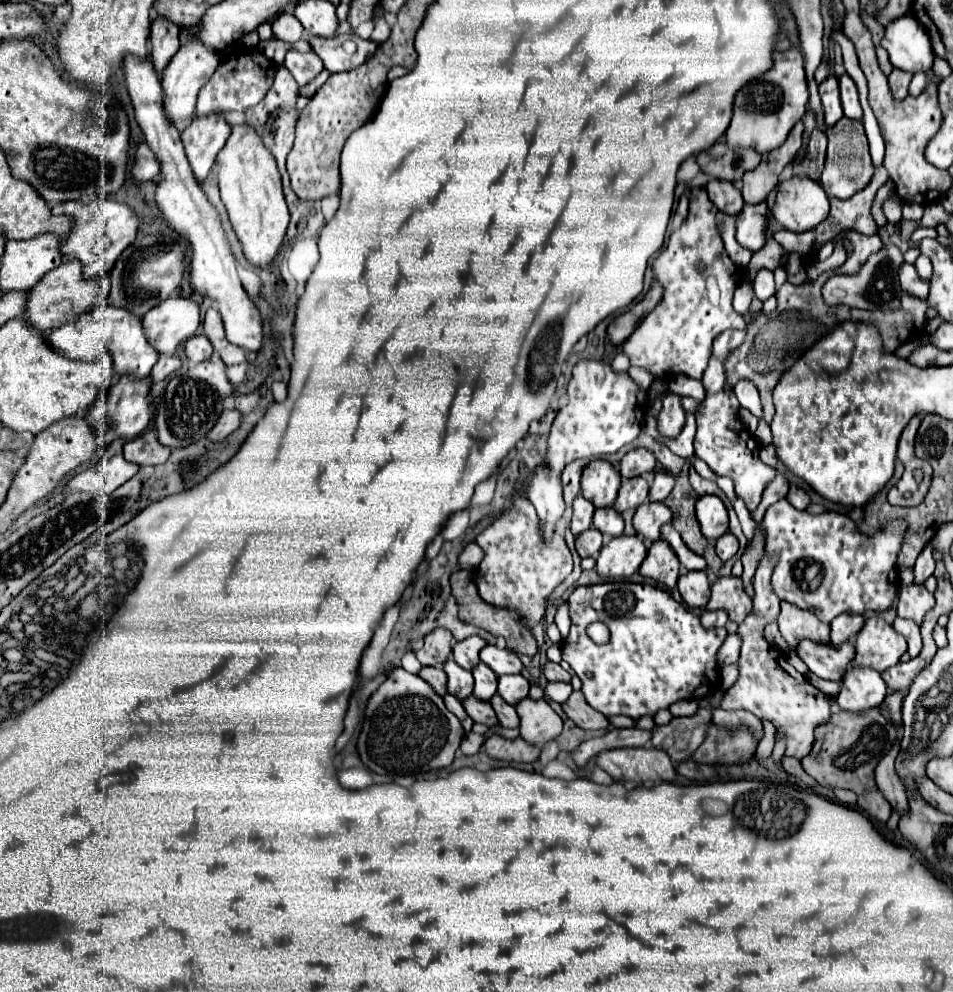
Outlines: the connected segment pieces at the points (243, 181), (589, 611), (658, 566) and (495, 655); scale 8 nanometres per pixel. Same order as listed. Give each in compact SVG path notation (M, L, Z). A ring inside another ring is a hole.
M243 124L231 128L231 136L217 156L217 166L221 200L229 212L245 256L255 266L267 266L275 258L289 224L289 212L281 190L281 174L275 158L263 146L263 140L255 128Z
M605 582L595 586L577 586L569 596L571 610L571 630L567 640L561 644L563 660L575 670L575 674L583 682L583 696L591 708L605 716L623 714L633 720L641 716L653 716L661 708L669 708L677 700L701 700L715 692L717 668L715 668L715 652L723 644L727 630L711 628L705 630L699 624L699 616L687 610L683 604L675 602L669 592L661 588L653 588L647 584L633 582ZM591 622L603 622L611 630L611 642L605 646L597 646L587 636L587 626Z
M657 540L651 548L647 558L643 560L643 566L639 568L639 574L645 578L653 578L655 582L675 588L677 578L679 578L679 560L675 558L675 552L667 546L667 542Z
M485 646L481 650L481 662L485 662L497 676L503 674L519 674L523 670L523 664L519 656L507 648L497 648L497 646Z

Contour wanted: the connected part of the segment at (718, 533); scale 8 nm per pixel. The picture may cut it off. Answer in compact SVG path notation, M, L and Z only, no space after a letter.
M701 496L695 504L701 532L707 540L717 540L727 532L729 516L725 504L715 496Z

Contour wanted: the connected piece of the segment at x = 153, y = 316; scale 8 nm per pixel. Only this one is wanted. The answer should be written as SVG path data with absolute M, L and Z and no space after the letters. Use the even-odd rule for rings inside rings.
M173 296L151 308L143 316L143 328L147 330L147 340L159 354L171 356L175 348L189 340L199 326L199 304Z

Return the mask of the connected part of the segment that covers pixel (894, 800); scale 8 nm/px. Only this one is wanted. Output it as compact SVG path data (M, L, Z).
M895 744L891 748L891 752L879 762L879 766L875 768L875 780L877 780L879 792L885 796L885 800L893 806L893 810L897 810L899 816L903 816L903 814L907 814L907 796L905 796L905 788L895 772L895 768L893 768L897 752L899 752L899 744Z

